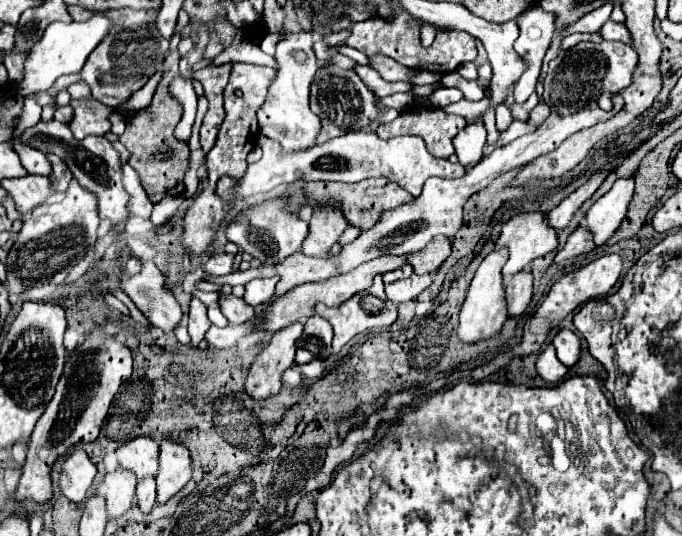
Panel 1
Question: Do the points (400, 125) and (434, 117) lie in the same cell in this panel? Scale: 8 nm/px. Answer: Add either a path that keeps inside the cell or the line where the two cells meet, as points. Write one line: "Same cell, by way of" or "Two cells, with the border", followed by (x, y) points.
Same cell, by way of (416, 119)

